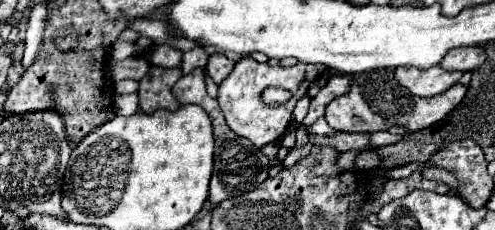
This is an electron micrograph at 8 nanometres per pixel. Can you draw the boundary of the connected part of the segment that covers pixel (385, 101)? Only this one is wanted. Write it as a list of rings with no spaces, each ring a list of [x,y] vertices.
[[[376,69],[376,71],[366,71],[362,75],[352,75],[350,91],[342,97],[336,97],[326,107],[324,117],[328,125],[334,127],[336,131],[372,133],[372,131],[388,131],[394,125],[404,127],[406,131],[420,131],[444,119],[462,101],[464,95],[466,95],[466,87],[460,83],[452,85],[444,93],[430,99],[422,99],[410,93],[404,95],[404,87],[396,83],[392,69]]]

